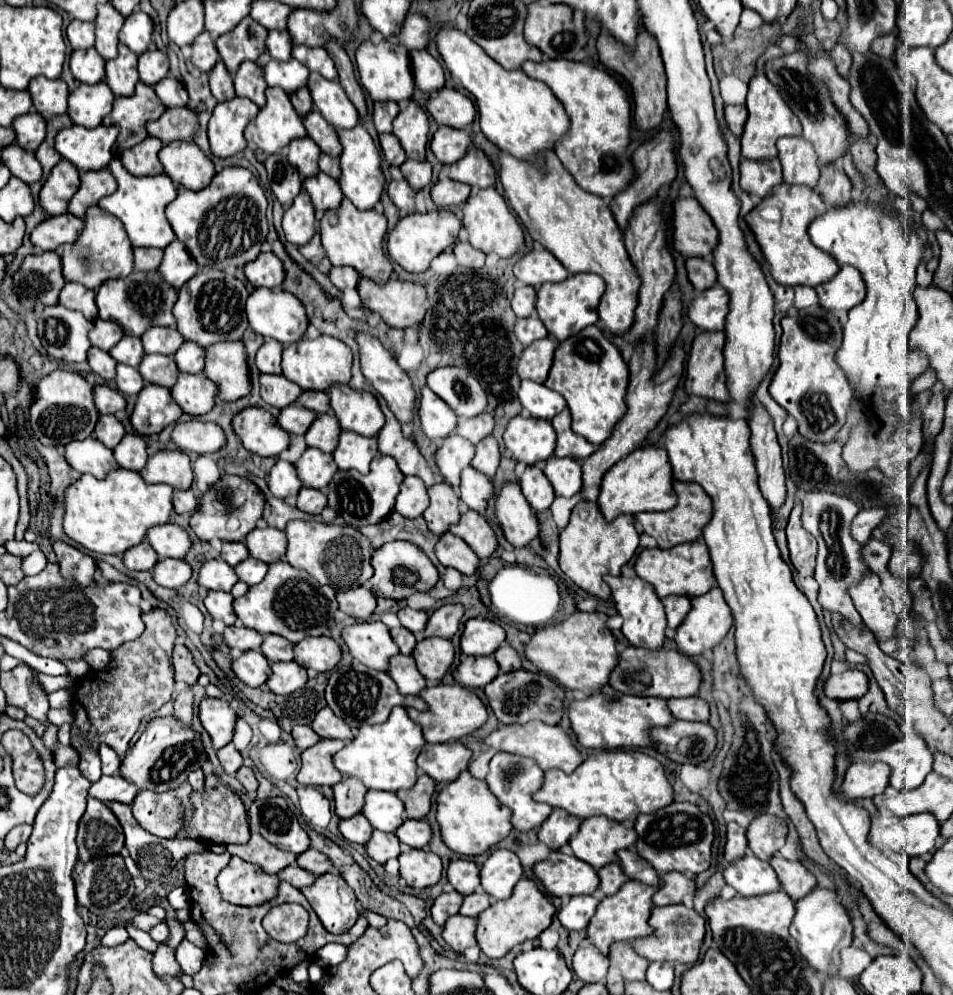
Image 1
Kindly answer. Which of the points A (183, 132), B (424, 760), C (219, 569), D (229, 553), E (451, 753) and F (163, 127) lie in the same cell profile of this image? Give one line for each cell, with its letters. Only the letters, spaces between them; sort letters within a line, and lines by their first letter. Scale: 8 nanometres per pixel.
A F
B E
C
D

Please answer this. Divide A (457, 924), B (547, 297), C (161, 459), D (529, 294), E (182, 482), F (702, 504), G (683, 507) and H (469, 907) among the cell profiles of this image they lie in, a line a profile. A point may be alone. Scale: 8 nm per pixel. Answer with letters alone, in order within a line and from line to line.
A
B
C E
D
F G
H

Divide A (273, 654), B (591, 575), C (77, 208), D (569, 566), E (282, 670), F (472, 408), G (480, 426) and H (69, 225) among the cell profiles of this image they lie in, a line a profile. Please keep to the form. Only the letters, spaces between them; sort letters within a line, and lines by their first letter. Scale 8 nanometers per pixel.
A
B D
C
E
F
G
H

